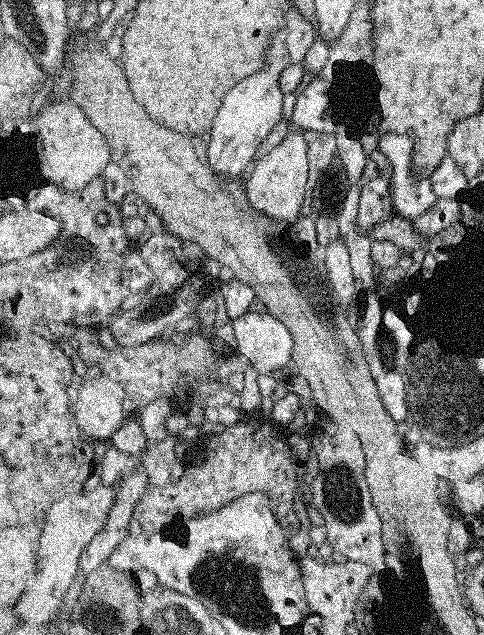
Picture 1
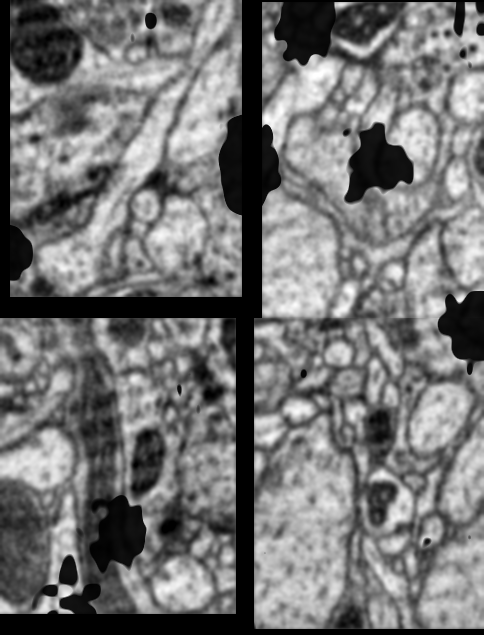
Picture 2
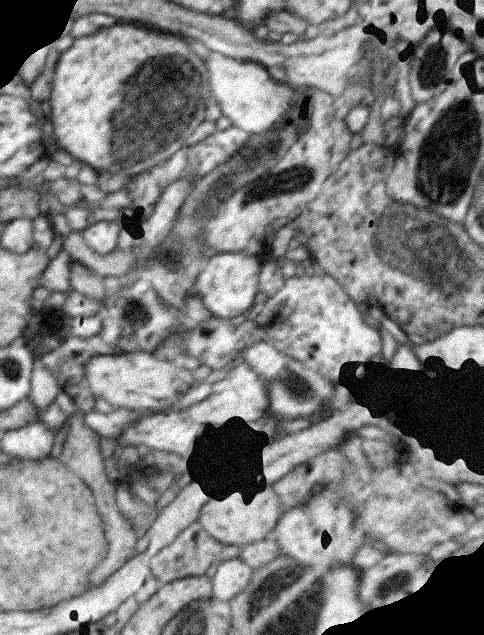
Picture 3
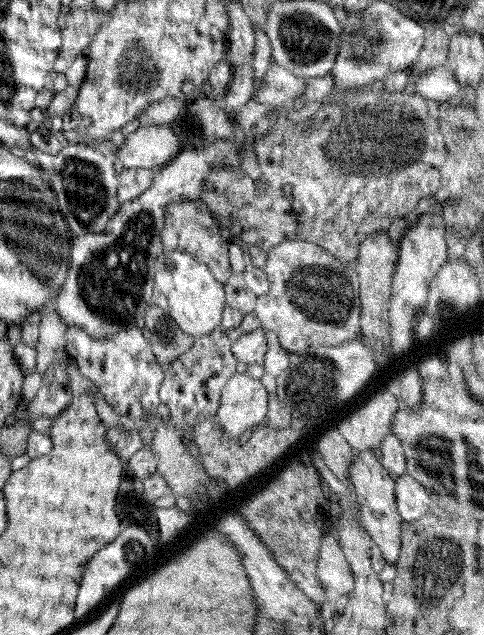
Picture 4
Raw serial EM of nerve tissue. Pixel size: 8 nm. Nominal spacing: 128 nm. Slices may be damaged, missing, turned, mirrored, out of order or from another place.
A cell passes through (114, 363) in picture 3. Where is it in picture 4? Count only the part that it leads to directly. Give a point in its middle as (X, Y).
(244, 402)

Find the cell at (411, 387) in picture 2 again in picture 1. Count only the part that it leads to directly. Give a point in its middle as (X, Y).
(321, 148)

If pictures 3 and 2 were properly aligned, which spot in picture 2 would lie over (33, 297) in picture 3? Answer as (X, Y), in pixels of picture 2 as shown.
(348, 433)

